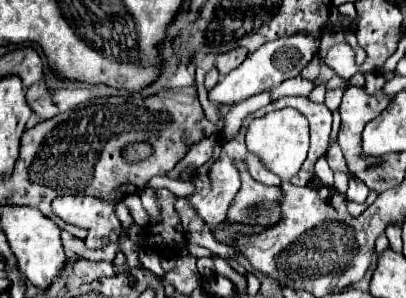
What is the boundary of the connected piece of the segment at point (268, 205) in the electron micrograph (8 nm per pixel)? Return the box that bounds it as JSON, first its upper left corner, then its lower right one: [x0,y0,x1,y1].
[224,176,280,226]

